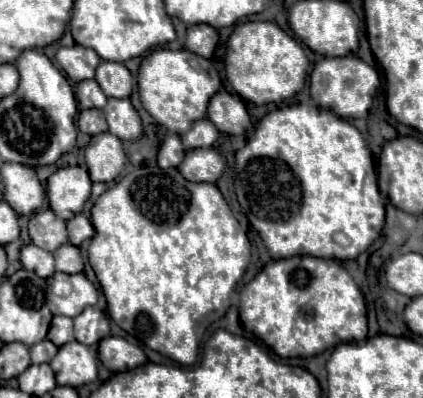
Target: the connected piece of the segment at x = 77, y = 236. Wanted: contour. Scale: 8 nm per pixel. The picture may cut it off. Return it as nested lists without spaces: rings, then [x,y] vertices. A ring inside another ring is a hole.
[[[82,213],[72,217],[66,225],[68,225],[68,237],[70,237],[72,245],[80,245],[82,241],[86,241],[94,235],[94,227],[92,227],[90,219],[86,219]]]

